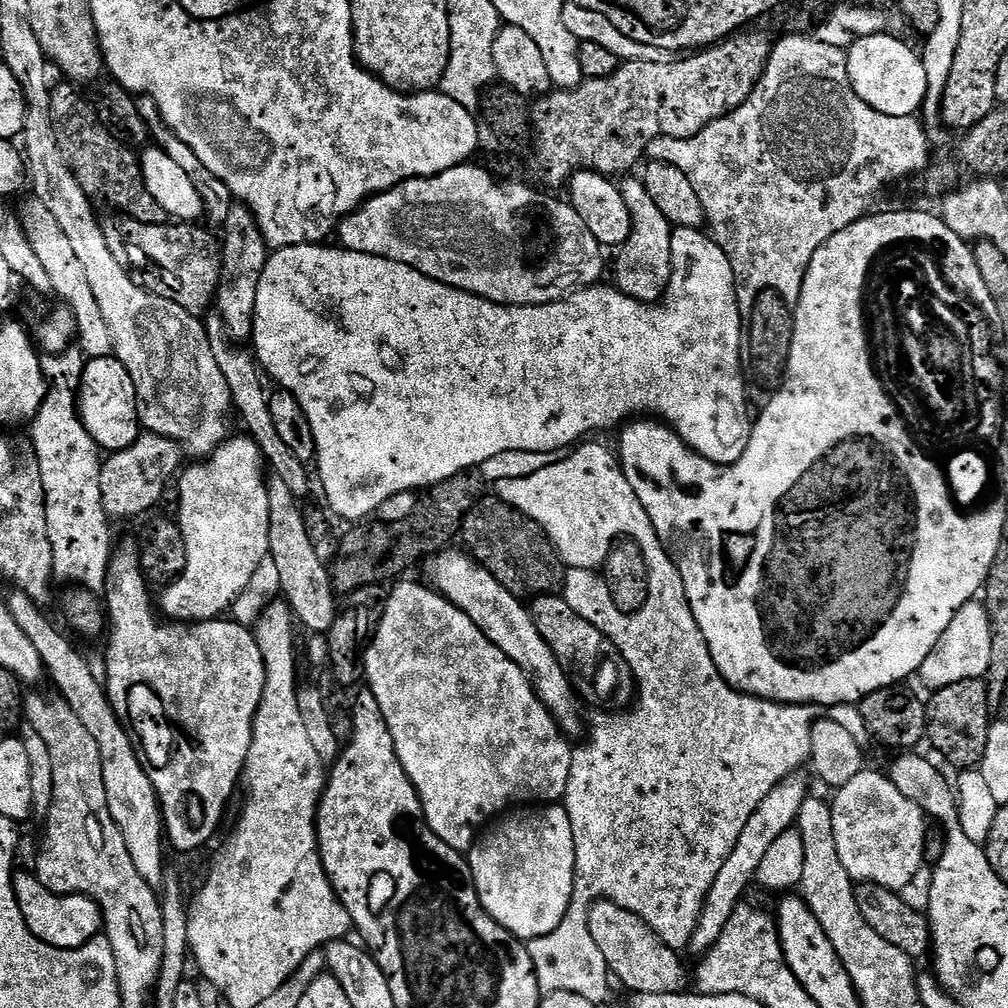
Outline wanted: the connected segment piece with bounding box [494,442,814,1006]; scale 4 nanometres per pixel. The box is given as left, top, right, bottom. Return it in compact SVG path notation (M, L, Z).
M584 442L579 446L573 447L571 451L567 454L561 455L556 459L550 466L546 466L546 470L537 470L535 474L530 474L530 478L506 478L506 482L498 482L494 486L494 495L497 496L502 502L506 502L510 506L514 506L522 514L526 514L534 522L538 522L538 526L548 535L552 545L556 547L556 553L559 554L561 562L569 569L571 568L590 568L599 569L603 565L604 561L607 560L609 554L612 552L612 546L617 540L621 538L627 538L636 543L637 546L642 550L642 554L646 558L646 566L648 567L648 581L650 582L651 597L648 599L648 616L652 616L652 624L648 624L648 628L628 628L628 636L632 636L632 640L624 640L624 650L621 652L621 656L624 657L625 662L628 664L628 669L632 671L632 678L634 681L635 691L638 693L638 703L635 705L636 712L628 712L632 710L596 710L592 716L592 733L587 733L586 739L588 738L588 745L585 748L577 747L572 754L572 765L570 766L570 778L568 779L568 785L564 791L564 799L562 801L562 807L570 814L570 826L574 830L574 846L576 847L576 873L574 874L574 890L572 891L572 901L570 906L567 908L566 914L563 916L562 922L559 923L558 927L553 930L550 934L546 936L540 936L537 939L531 940L527 943L528 953L531 956L531 960L534 962L535 974L538 978L539 988L543 995L548 995L550 993L570 993L578 994L580 998L584 998L588 1002L594 1002L597 1006L603 1005L603 1001L607 998L610 992L610 973L608 970L608 964L605 962L605 958L602 956L602 950L599 949L598 945L594 943L594 938L590 935L589 922L588 922L588 912L592 908L592 905L598 900L609 900L614 902L618 906L622 906L626 910L630 910L634 914L638 914L638 918L642 918L642 922L646 922L654 930L654 934L658 934L658 938L662 938L662 942L666 942L666 946L675 948L677 950L684 950L689 947L692 943L692 935L696 929L696 921L700 917L700 911L704 905L704 899L706 894L710 890L710 886L714 882L714 878L718 874L718 870L722 870L722 862L726 862L726 858L730 858L730 854L734 850L734 846L738 842L738 838L742 834L742 830L746 827L746 822L750 822L750 814L754 814L754 810L758 810L758 806L762 806L762 798L766 798L766 794L770 794L770 790L774 790L774 786L778 786L783 782L786 777L799 773L800 768L809 763L812 759L812 725L814 723L814 712L813 705L811 704L779 704L777 700L758 700L755 698L749 698L744 695L743 692L736 691L726 683L722 678L722 674L718 670L718 666L714 666L714 658L710 654L710 650L706 646L706 638L702 638L702 630L698 630L698 622L694 622L694 614L690 610L690 602L686 598L686 586L682 586L682 574L678 570L678 566L669 556L668 550L662 546L662 542L658 538L658 534L654 530L654 526L650 522L650 514L646 514L646 510L642 506L642 502L638 502L638 494L634 494L634 490L630 486L630 482L626 482L626 474L620 469L619 463L614 459L614 452L608 448L603 448L600 444L588 444L592 442Z

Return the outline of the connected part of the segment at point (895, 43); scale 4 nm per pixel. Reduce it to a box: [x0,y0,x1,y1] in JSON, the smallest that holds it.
[847,33,928,117]

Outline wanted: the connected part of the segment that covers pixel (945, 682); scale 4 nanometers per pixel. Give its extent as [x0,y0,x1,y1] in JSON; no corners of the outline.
[918,599,992,690]

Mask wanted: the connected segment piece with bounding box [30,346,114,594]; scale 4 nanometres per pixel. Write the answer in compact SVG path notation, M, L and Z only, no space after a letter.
M69 346L60 355L45 355L43 357L44 375L50 381L41 408L30 424L30 439L32 449L36 451L40 477L44 487L44 501L46 502L46 526L48 538L52 547L52 571L57 577L69 580L69 585L79 586L87 592L97 594L104 591L104 579L108 577L108 562L112 559L114 543L112 532L108 529L110 517L102 506L100 493L100 466L102 463L101 449L97 448L94 438L86 430L80 420L78 407L78 389L80 375L84 373L86 357L78 346Z

